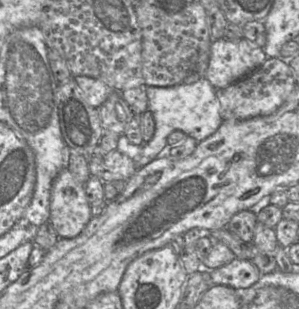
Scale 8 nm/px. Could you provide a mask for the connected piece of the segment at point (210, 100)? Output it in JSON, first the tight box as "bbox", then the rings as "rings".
{"bbox":[135,77,223,167],"rings":[[[206,77],[169,87],[146,86],[146,92],[148,110],[155,121],[155,133],[149,142],[142,144],[141,157],[135,161],[138,167],[147,165],[160,153],[165,153],[168,147],[167,138],[173,131],[180,130],[200,142],[215,133],[223,122],[217,89]]]}

